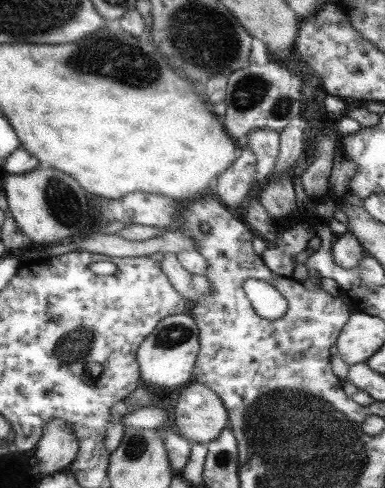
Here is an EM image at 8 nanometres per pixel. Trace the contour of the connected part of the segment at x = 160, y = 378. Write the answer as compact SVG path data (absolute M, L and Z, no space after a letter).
M188 312L168 315L140 342L135 352L140 380L147 386L176 386L181 388L192 381L193 364L199 351L198 328Z

